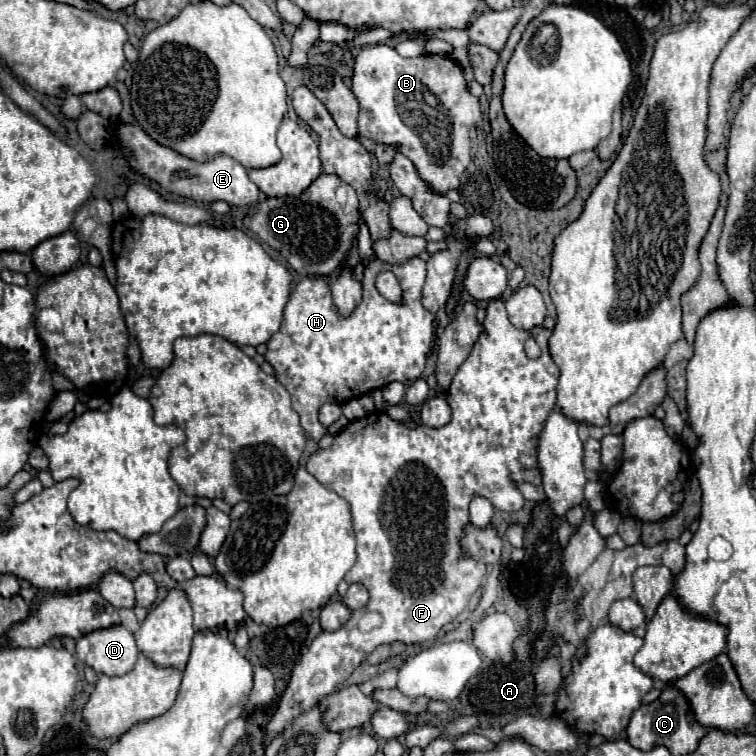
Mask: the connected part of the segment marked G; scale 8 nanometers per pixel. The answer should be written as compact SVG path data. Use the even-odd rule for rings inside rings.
M320 174L300 196L266 198L244 224L270 248L278 250L300 274L328 276L344 262L352 240L358 234L358 196L338 176Z

